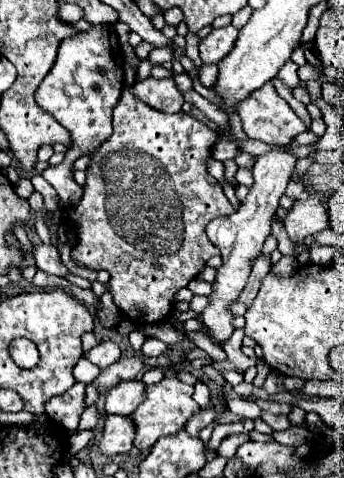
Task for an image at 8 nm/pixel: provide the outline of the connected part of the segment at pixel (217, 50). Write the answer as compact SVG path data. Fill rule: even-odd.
M225 26L219 30L213 30L205 40L199 44L199 54L203 64L217 64L221 58L225 58L239 36L239 28L235 26Z

